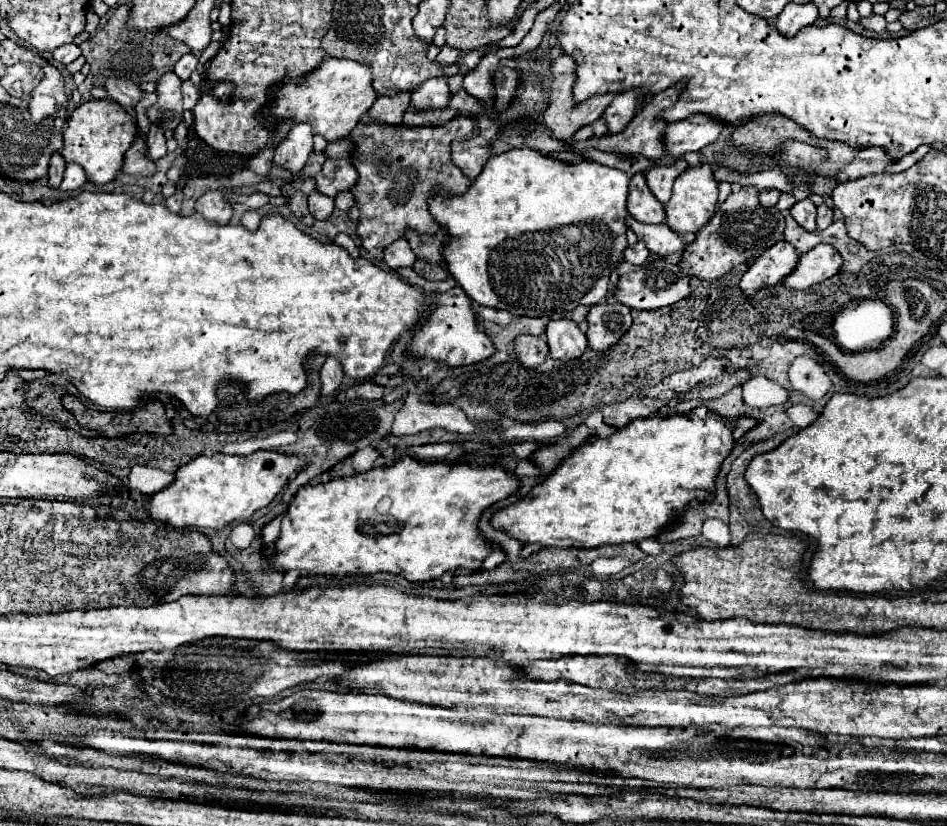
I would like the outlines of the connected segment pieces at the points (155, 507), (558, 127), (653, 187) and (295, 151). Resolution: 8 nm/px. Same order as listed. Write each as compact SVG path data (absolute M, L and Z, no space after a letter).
M256 451L250 455L200 455L176 471L172 485L148 497L146 511L152 519L166 521L174 527L194 525L224 529L232 521L246 521L254 511L266 507L302 465L302 459L280 455L278 451Z
M560 55L552 63L552 85L550 85L550 105L546 109L546 115L542 115L544 125L552 131L556 139L570 139L580 127L594 123L598 117L602 117L604 109L614 101L618 93L606 93L606 95L594 95L582 103L574 101L574 83L576 83L576 61L570 59L570 55Z
M678 159L674 165L668 165L668 167L662 167L662 165L656 165L652 167L648 173L646 173L646 181L648 181L648 187L650 191L662 201L666 203L672 195L672 183L678 175L682 175L684 171L688 169L688 163L684 159Z
M310 123L294 125L286 135L286 139L274 149L274 163L294 173L300 171L306 165L308 155L312 153L314 147L312 139L314 139L314 131Z

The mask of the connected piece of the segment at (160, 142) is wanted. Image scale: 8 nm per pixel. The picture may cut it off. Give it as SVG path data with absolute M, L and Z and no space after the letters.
M158 125L150 127L146 139L148 139L148 155L150 155L150 159L156 161L156 159L166 155L166 137L164 137L164 131Z

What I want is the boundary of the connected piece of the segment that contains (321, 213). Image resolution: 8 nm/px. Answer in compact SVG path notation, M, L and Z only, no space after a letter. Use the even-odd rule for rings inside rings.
M312 191L308 197L308 209L316 219L326 219L334 211L334 199L320 195L320 191Z

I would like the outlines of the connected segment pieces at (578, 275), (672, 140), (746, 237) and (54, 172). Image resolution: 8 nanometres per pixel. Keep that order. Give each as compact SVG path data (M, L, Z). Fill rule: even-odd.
M530 147L510 149L506 153L490 157L488 163L484 165L482 173L474 179L474 183L466 191L466 195L450 197L450 201L446 197L430 199L430 213L432 213L432 217L440 219L440 225L448 233L444 259L448 263L450 275L462 285L462 289L466 291L466 295L472 301L476 301L476 303L480 303L484 307L506 309L512 315L554 317L554 311L574 311L574 307L578 307L578 305L592 307L592 305L600 303L606 297L606 293L608 293L610 273L624 261L622 253L628 247L628 241L626 241L628 183L630 183L630 177L624 171L620 171L620 169L612 169L612 167L606 167L602 163L594 163L594 161L588 161L588 159L582 159L582 161L576 161L576 163L564 163L560 159L544 155L544 153L540 153L536 149L530 149Z
M690 115L688 119L668 123L666 127L666 155L678 157L688 151L700 151L714 143L722 131L722 123L712 115Z
M752 185L730 193L728 199L720 205L718 219L714 215L714 219L710 219L710 223L698 231L694 243L684 251L678 265L682 271L686 271L686 275L708 281L718 279L732 267L754 261L758 255L762 255L762 251L778 243L784 231L784 215L776 207L762 207L758 203L758 189ZM718 219L720 223L716 223Z
M54 153L52 159L50 159L50 169L48 169L48 185L52 189L60 187L62 175L64 175L64 167L66 167L66 161L62 159L62 155L60 153Z

